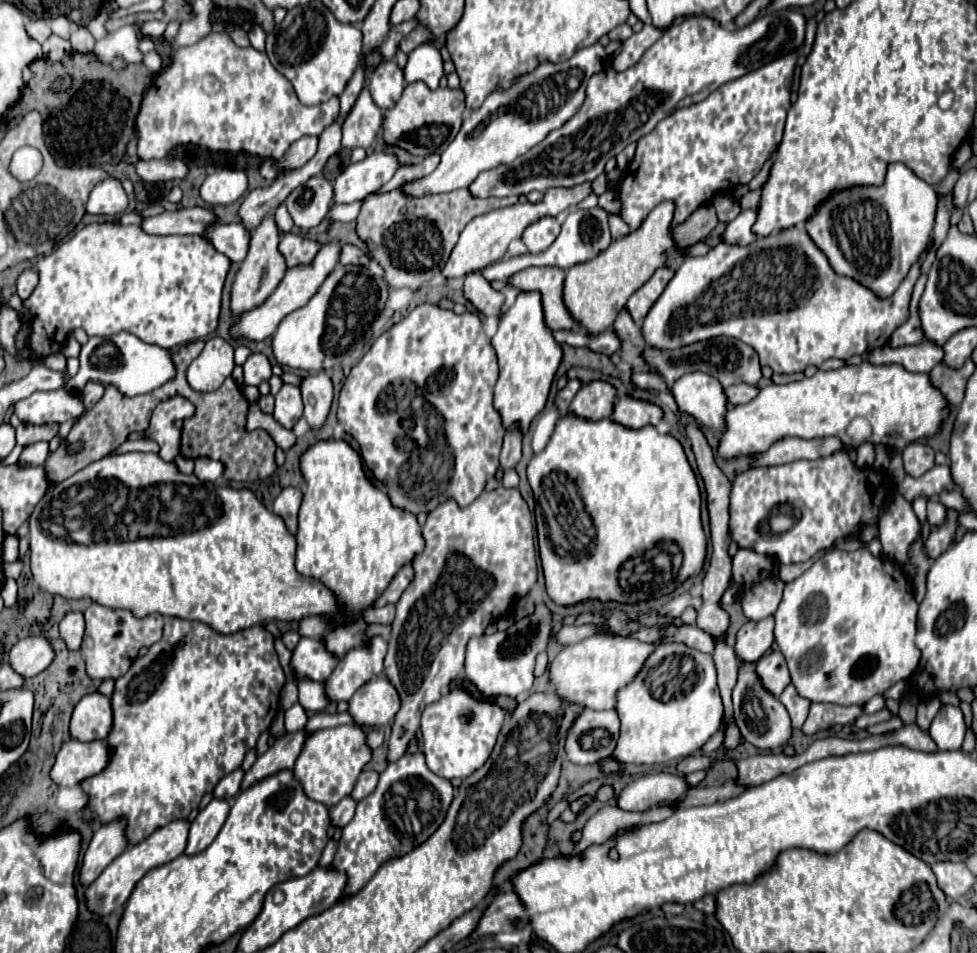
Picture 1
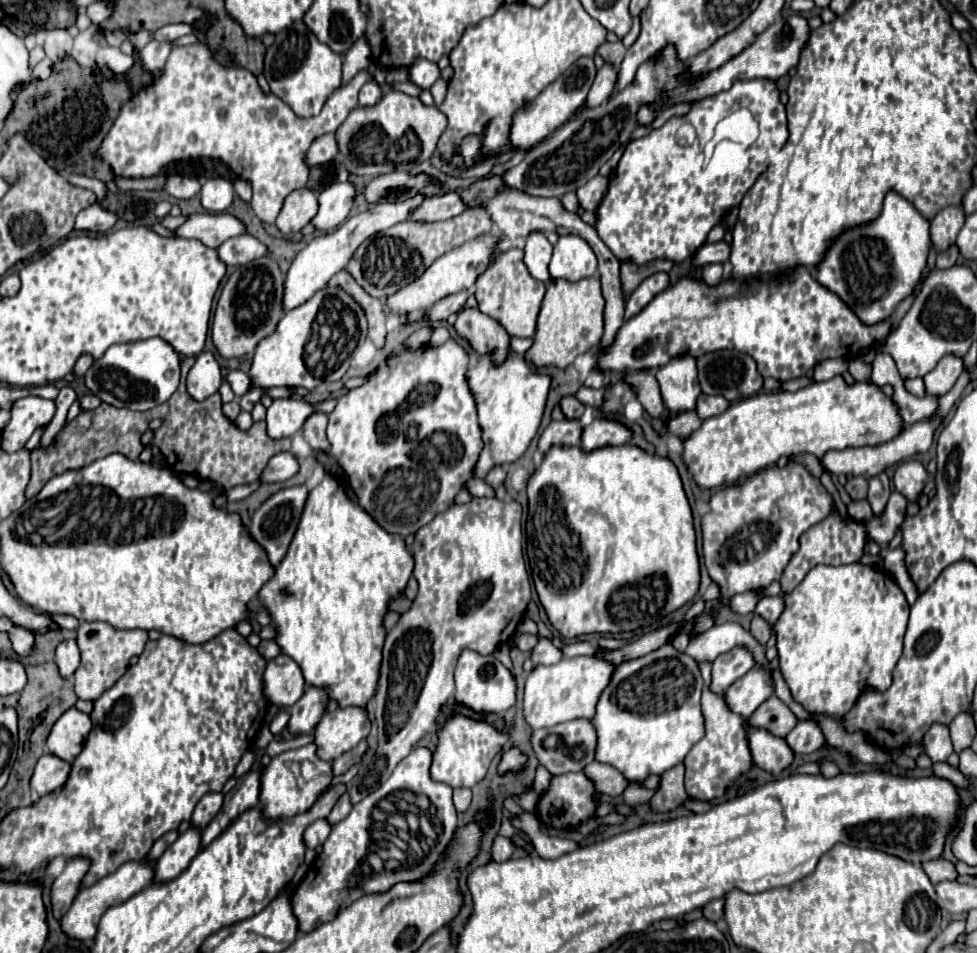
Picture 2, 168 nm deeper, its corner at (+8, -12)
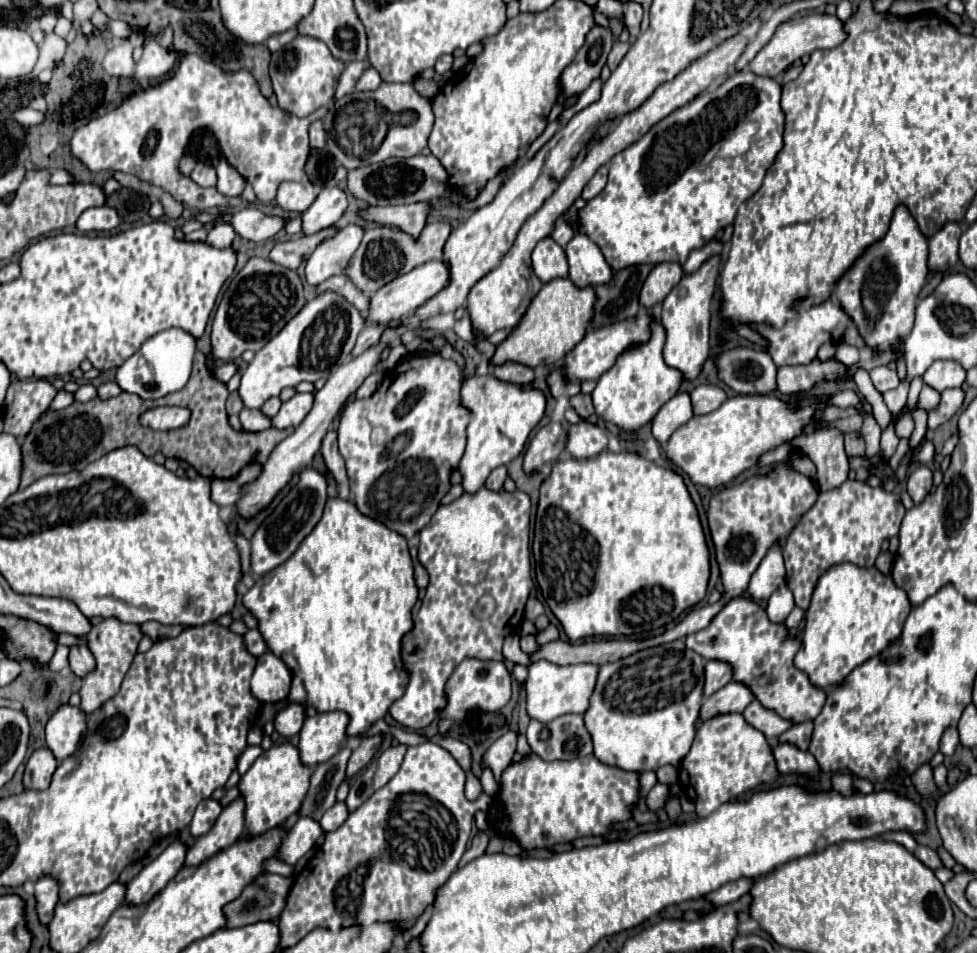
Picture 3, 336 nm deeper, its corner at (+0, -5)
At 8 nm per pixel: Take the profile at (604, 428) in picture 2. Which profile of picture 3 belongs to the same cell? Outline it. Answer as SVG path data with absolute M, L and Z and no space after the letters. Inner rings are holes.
M582 421L568 427L568 447L566 451L576 459L588 459L602 453L608 445L608 437L602 425L592 425Z

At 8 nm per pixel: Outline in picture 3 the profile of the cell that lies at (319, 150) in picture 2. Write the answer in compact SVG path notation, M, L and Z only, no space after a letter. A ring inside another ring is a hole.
M320 121L312 123L312 127L310 127L310 145L312 145L312 149L326 147L326 131L324 131L324 125Z

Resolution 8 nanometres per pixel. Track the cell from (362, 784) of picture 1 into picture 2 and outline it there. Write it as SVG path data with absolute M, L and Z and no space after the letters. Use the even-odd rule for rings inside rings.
M344 794L340 800L338 800L338 804L332 808L332 812L328 814L328 824L336 824L336 822L340 822L340 820L344 820L348 814L350 814L350 810L352 810L352 804L350 804L350 798L348 798L348 794Z

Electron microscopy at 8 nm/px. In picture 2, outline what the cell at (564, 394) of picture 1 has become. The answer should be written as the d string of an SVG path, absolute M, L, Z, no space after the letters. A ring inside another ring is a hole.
M574 396L562 398L560 408L562 408L562 412L566 414L566 418L576 418L576 420L578 420L578 418L584 414L584 404L578 402Z

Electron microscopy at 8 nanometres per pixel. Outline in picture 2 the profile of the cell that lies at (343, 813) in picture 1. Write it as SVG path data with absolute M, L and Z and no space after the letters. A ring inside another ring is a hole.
M316 820L312 822L312 826L308 826L308 830L304 830L304 844L308 848L316 848L320 846L330 834L330 824L326 820Z

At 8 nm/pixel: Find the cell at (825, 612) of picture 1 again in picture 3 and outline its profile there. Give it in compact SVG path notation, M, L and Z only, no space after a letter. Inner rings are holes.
M852 563L832 565L820 575L810 607L804 613L802 647L794 657L794 665L808 675L814 687L824 691L834 689L858 665L900 641L910 611L912 603L906 591L890 575L880 573L876 567L858 567Z

